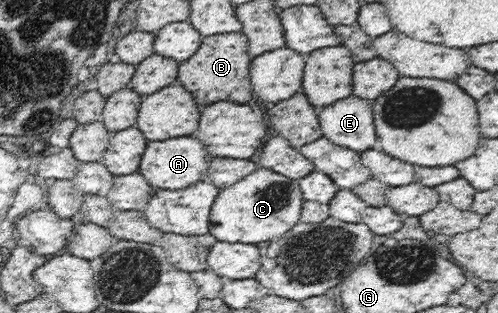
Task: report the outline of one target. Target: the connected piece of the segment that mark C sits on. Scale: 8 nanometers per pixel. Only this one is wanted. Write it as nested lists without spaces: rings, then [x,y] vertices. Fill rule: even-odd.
[[[257,166],[249,176],[233,186],[220,189],[211,206],[209,233],[226,243],[257,245],[267,240],[276,241],[300,222],[304,201],[298,179]]]

